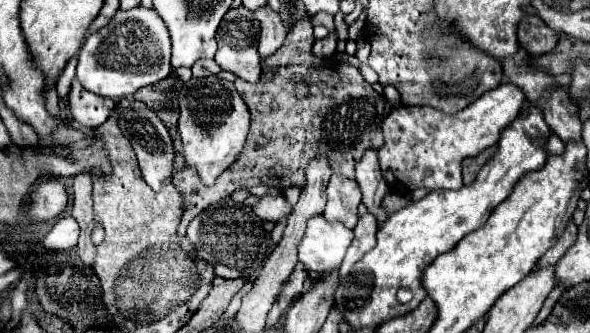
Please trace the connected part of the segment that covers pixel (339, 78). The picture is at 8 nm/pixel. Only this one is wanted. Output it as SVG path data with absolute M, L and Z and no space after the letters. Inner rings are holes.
M304 17L290 29L284 47L280 47L278 53L270 55L270 59L262 59L262 75L260 75L258 83L248 83L244 79L234 81L236 91L240 93L240 97L244 99L244 103L248 105L250 115L252 115L248 139L244 143L244 149L242 149L242 155L238 157L238 161L234 161L234 165L230 165L228 171L224 171L220 175L220 179L218 179L218 183L214 183L214 187L202 187L202 183L198 183L198 175L194 175L186 167L172 175L174 187L182 195L182 217L180 217L180 225L178 225L178 237L186 235L188 223L204 207L232 195L232 191L236 191L238 187L254 187L254 185L262 185L262 183L268 187L276 187L276 189L288 189L290 185L304 187L306 185L306 165L318 155L324 155L328 159L334 173L354 179L354 167L362 159L362 155L368 149L378 151L384 145L382 121L386 117L386 99L382 95L378 95L376 91L372 91L372 85L368 85L364 81L364 77L360 75L360 71L354 65L340 61L340 59L308 57L305 50L311 48L314 41L310 17ZM300 83L308 87L306 97L296 95L296 87Z

